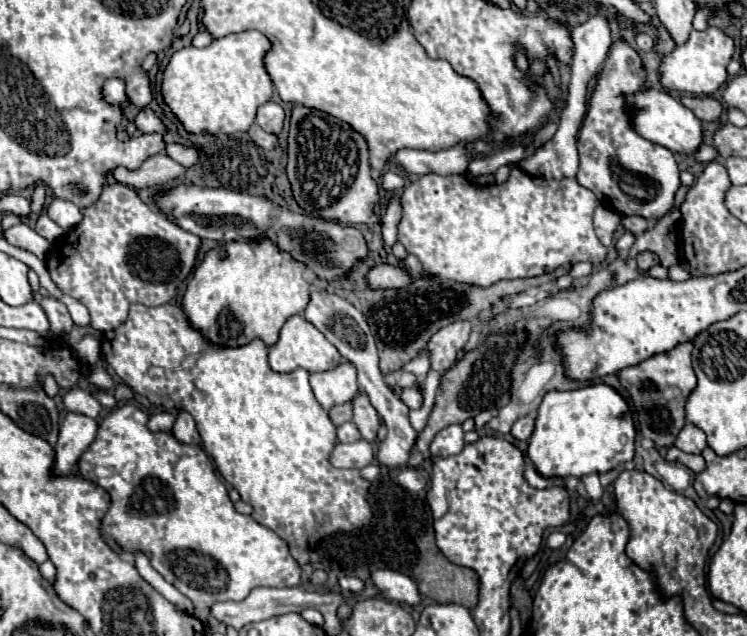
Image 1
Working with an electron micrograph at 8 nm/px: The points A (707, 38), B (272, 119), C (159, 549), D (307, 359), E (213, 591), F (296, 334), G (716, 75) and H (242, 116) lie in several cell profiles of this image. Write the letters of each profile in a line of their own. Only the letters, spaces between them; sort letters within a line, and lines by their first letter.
A G
B
C E
D F
H

